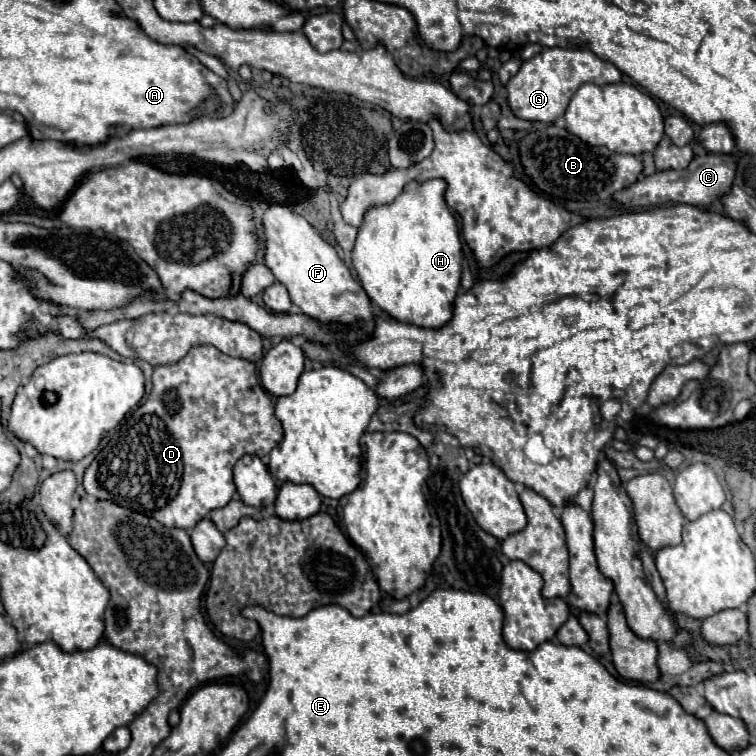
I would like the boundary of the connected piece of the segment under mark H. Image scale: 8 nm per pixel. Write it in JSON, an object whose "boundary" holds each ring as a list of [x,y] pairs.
{"boundary":[[[440,178],[424,184],[412,182],[392,204],[370,208],[352,252],[354,270],[368,298],[394,320],[404,320],[406,324],[416,324],[420,328],[440,328],[440,324],[446,324],[452,318],[456,292],[460,290],[462,242],[456,218],[444,202],[444,188],[446,182]]]}

